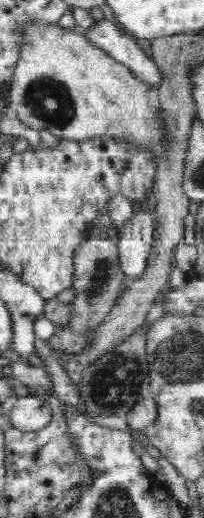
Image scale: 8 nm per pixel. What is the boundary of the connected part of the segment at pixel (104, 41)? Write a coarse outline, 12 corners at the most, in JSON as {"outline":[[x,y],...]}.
{"outline":[[112,21],[82,29],[90,42],[158,86],[158,64]]}

